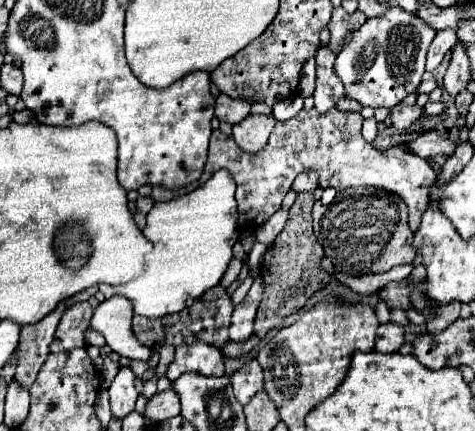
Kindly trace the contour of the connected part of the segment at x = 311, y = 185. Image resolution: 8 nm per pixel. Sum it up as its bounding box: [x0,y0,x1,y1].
[292,171,318,193]

